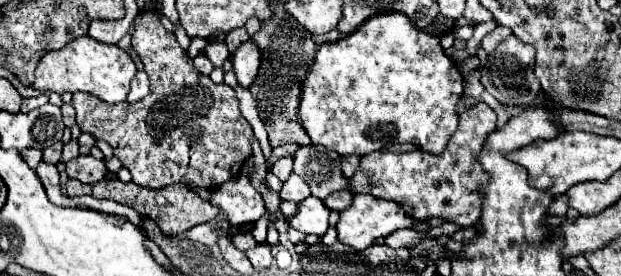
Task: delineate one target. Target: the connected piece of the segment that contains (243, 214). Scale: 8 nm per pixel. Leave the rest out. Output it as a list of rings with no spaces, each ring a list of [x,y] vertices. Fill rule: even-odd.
[[[248,176],[232,178],[210,192],[210,204],[218,206],[232,226],[256,222],[264,214],[264,200]]]

